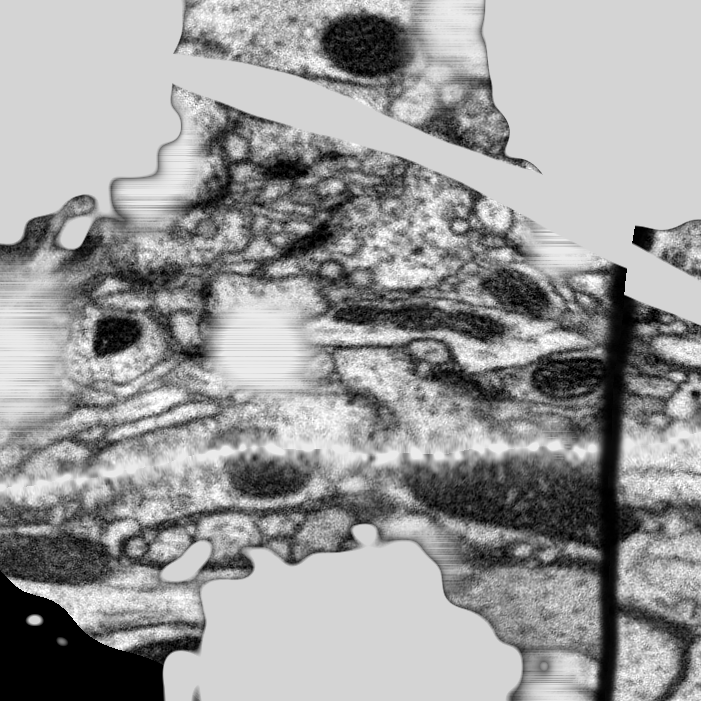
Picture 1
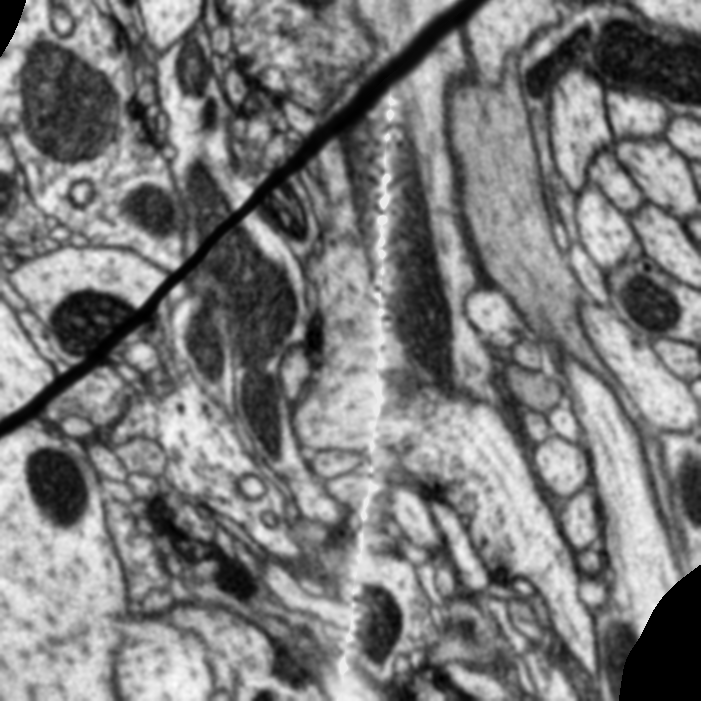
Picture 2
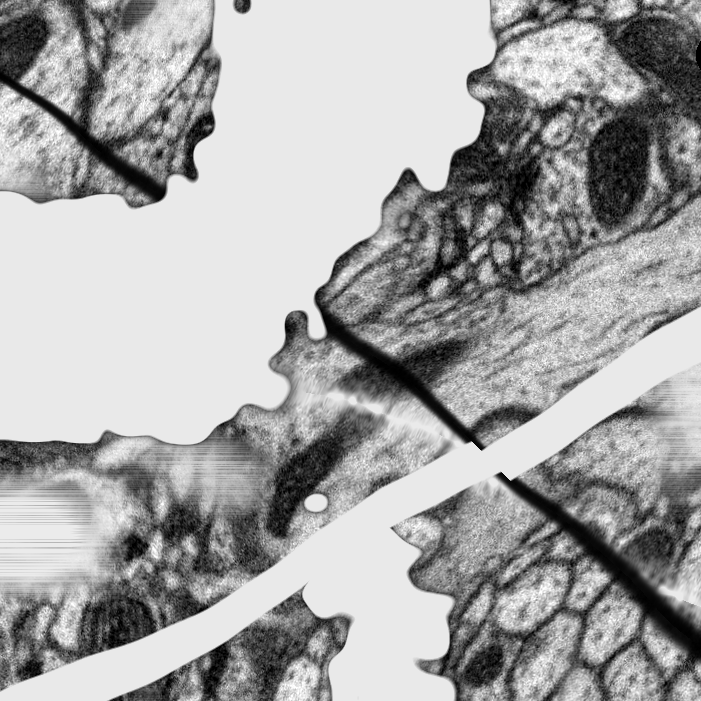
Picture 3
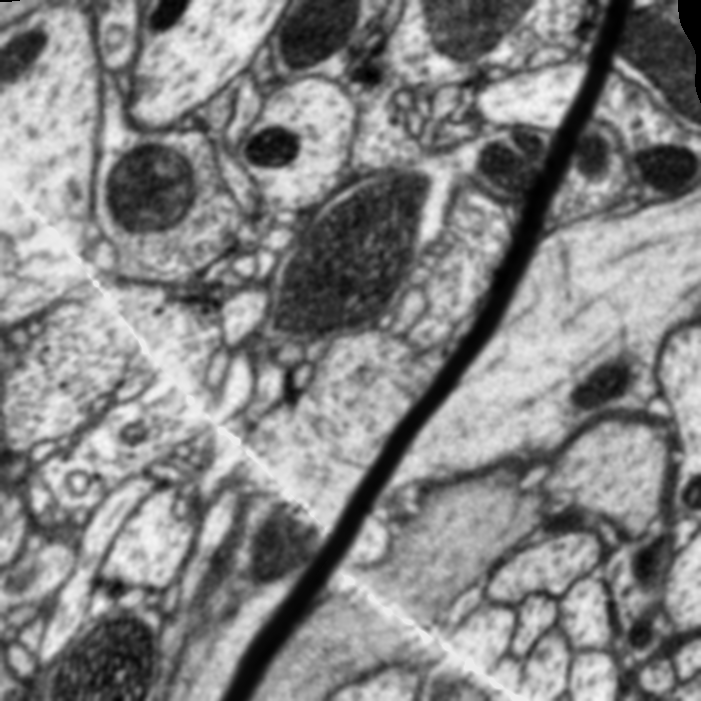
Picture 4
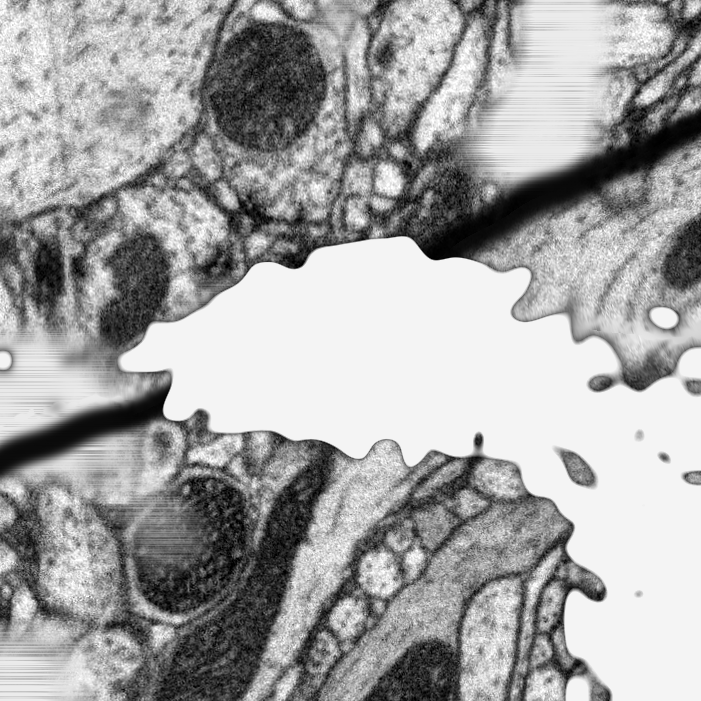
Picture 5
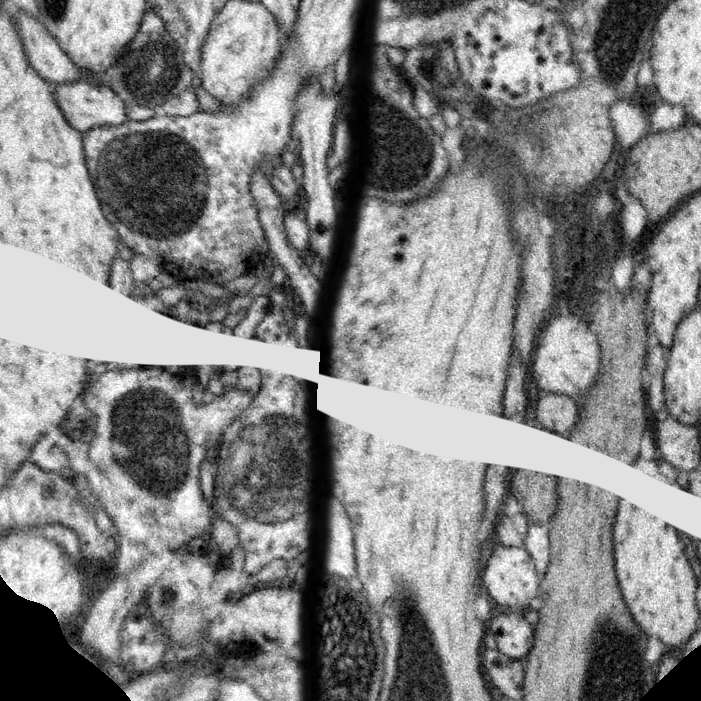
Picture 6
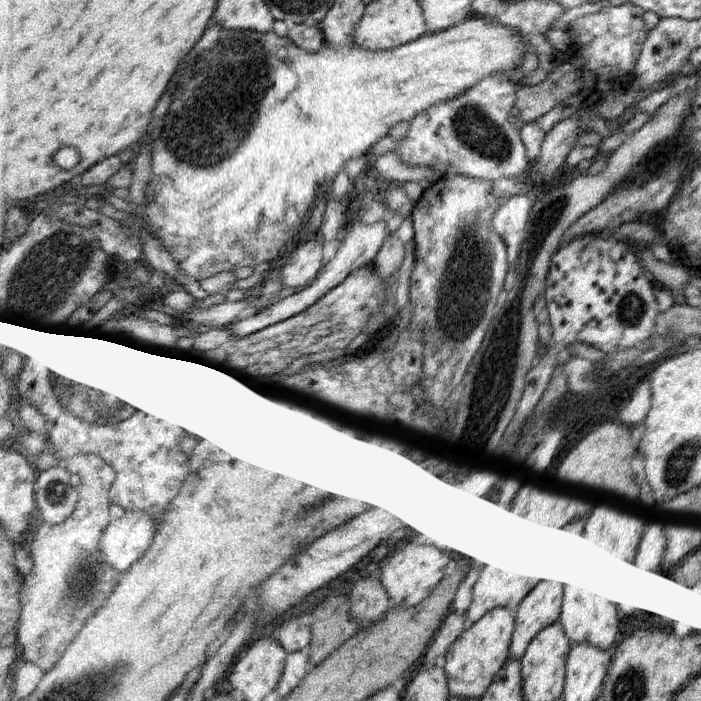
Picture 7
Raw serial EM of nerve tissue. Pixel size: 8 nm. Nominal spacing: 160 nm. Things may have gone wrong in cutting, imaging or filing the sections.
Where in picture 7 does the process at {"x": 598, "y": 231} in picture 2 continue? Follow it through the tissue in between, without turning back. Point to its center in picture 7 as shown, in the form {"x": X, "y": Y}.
{"x": 480, "y": 654}

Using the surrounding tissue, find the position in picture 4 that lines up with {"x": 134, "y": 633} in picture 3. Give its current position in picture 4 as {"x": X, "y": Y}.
{"x": 123, "y": 674}

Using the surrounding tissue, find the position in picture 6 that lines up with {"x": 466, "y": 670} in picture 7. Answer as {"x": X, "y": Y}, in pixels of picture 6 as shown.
{"x": 695, "y": 411}

